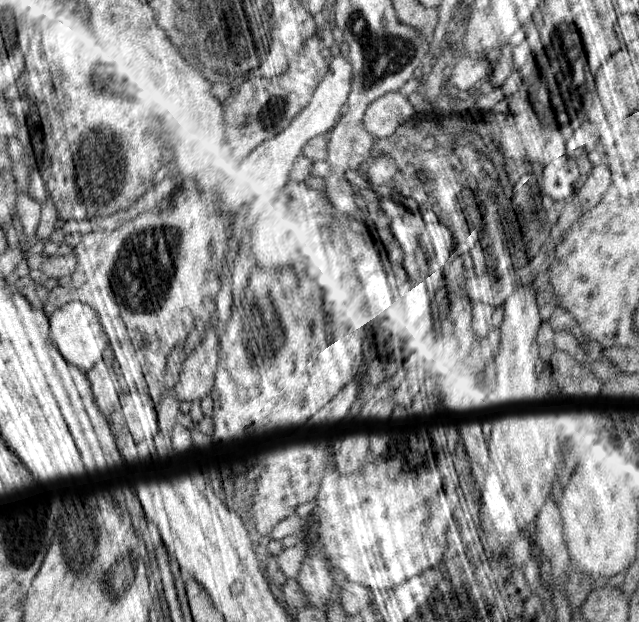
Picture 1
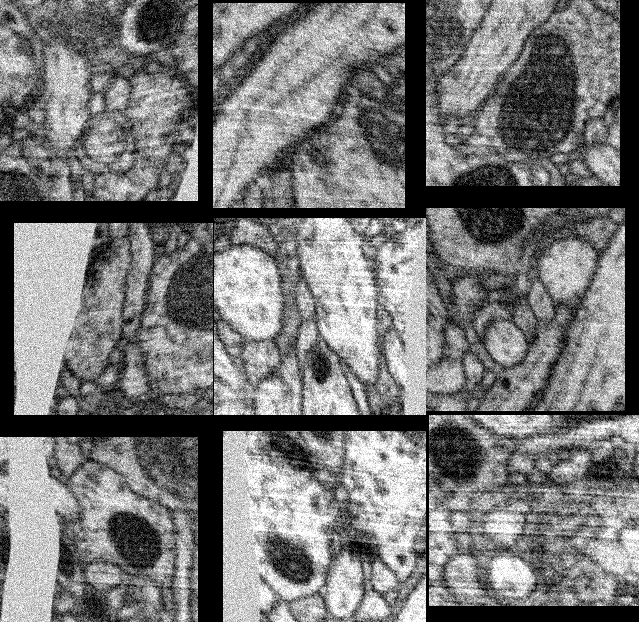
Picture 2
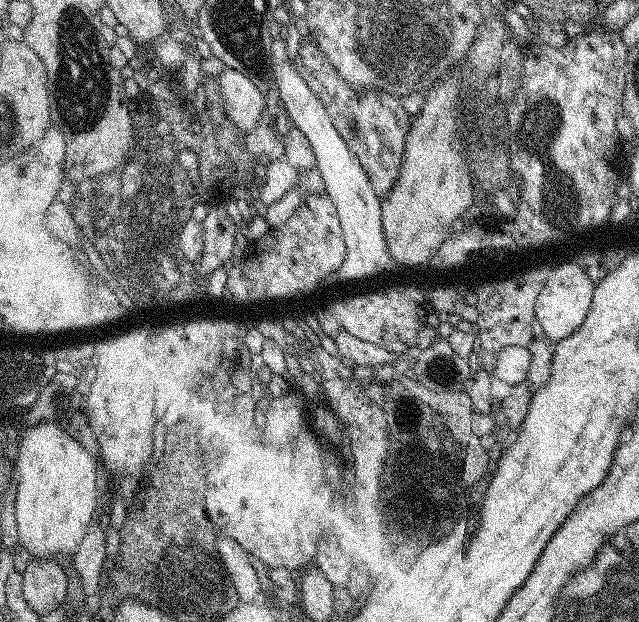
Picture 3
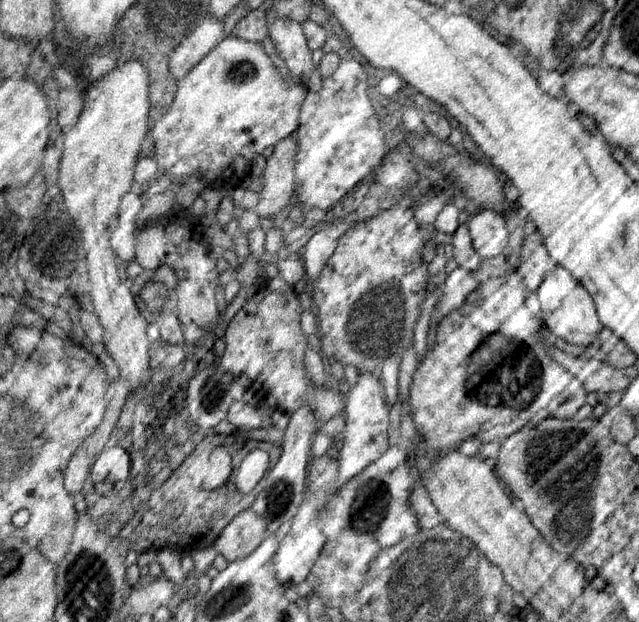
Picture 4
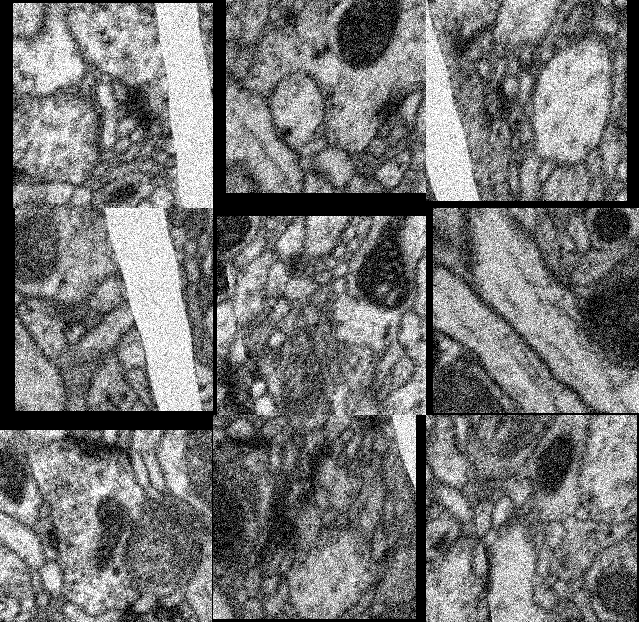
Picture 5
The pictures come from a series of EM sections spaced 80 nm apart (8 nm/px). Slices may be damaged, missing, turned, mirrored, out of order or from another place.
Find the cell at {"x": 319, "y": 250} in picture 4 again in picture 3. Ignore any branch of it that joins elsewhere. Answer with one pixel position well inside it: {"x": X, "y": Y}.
{"x": 365, "y": 353}

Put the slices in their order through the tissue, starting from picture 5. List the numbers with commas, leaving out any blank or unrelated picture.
5, 3, 1, 4, 2

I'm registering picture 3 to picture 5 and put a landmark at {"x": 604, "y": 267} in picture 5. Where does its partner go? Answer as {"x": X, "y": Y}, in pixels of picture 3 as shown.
{"x": 451, "y": 416}

